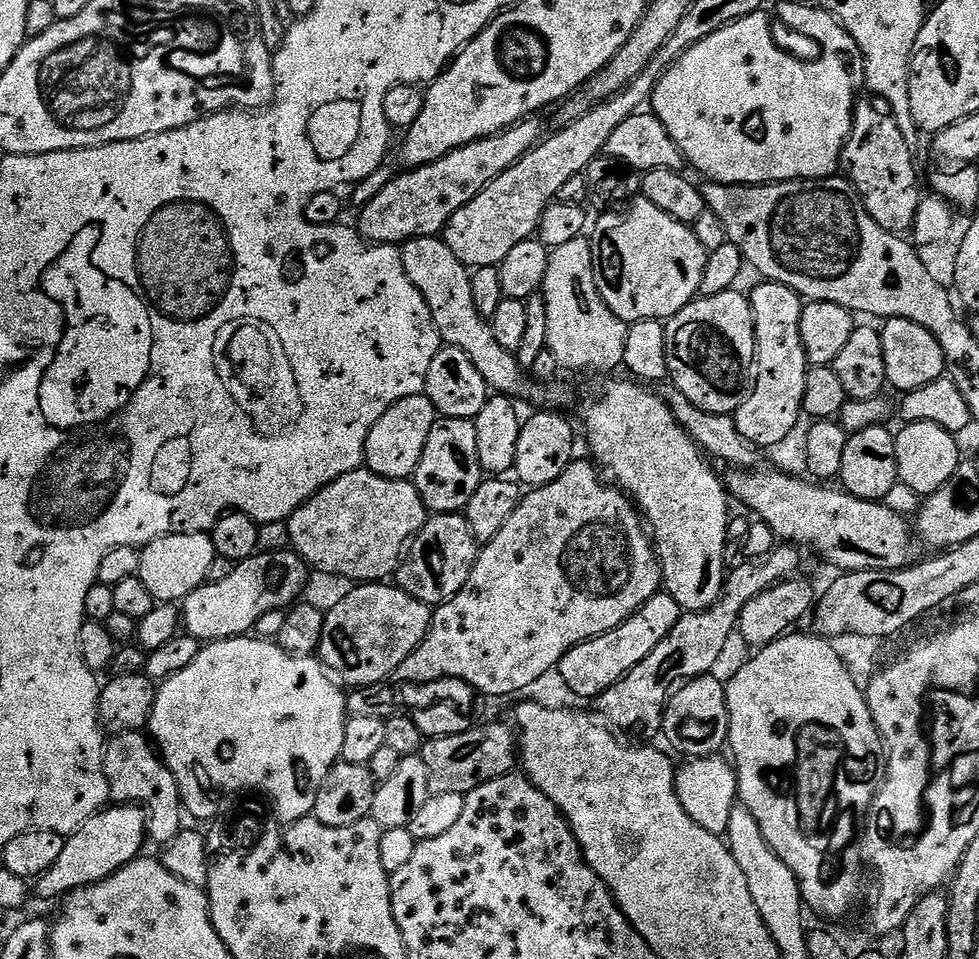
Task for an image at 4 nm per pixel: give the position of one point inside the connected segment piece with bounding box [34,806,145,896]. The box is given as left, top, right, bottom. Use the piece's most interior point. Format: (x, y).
(93, 845)

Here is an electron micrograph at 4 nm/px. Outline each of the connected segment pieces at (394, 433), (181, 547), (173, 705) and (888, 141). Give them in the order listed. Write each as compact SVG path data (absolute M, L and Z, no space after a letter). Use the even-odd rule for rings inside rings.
M409 394L391 401L373 419L372 426L368 429L363 458L368 471L377 472L380 476L411 477L416 471L416 463L428 432L437 419L436 407L423 394Z
M174 532L170 536L157 536L139 549L138 575L153 601L180 602L209 579L208 570L217 558L208 532Z
M233 634L223 637L223 639L217 638L205 643L188 665L182 666L177 672L172 672L159 681L160 689L158 687L155 689L152 703L148 709L146 717L147 735L150 737L151 743L158 749L158 755L170 770L170 774L174 774L176 785L180 788L181 805L185 809L192 808L193 816L196 818L201 817L202 806L208 806L208 799L210 794L214 794L214 790L239 794L240 791L243 793L256 784L268 788L268 792L272 792L272 796L276 796L276 804L280 804L280 808L284 808L284 812L290 812L291 808L305 806L310 793L313 791L314 781L318 774L337 763L340 756L342 734L346 723L346 696L343 691L340 693L339 686L331 680L333 677L325 670L321 661L315 655L293 654L281 648L279 643L272 641L271 644L268 640L259 640L256 636L248 635Z
M864 94L861 100L859 97L852 105L852 125L848 127L844 145L840 147L839 167L851 180L852 187L856 189L866 211L883 228L889 230L911 229L916 218L916 207L922 199L922 192L916 189L916 164L912 161L912 152L908 149L908 140L904 136L907 136L905 129L898 126L887 102L881 96Z

